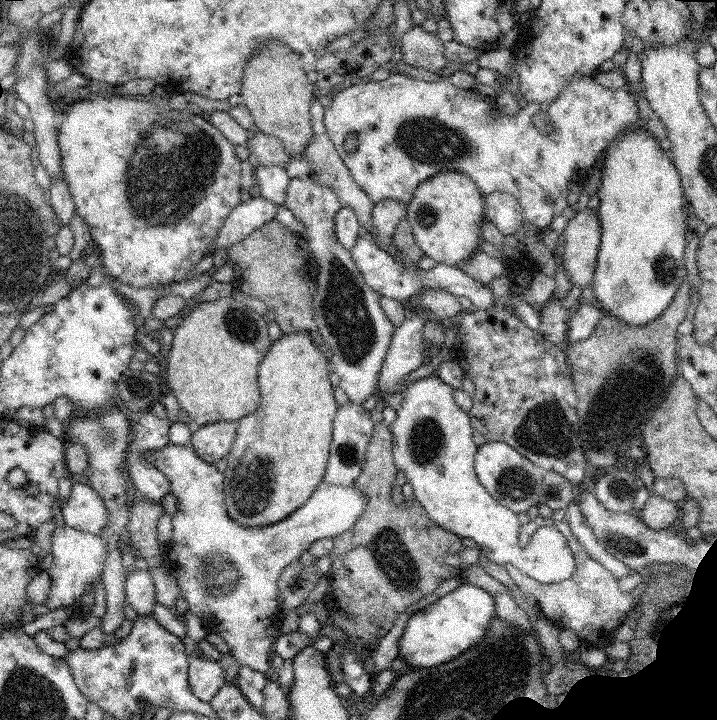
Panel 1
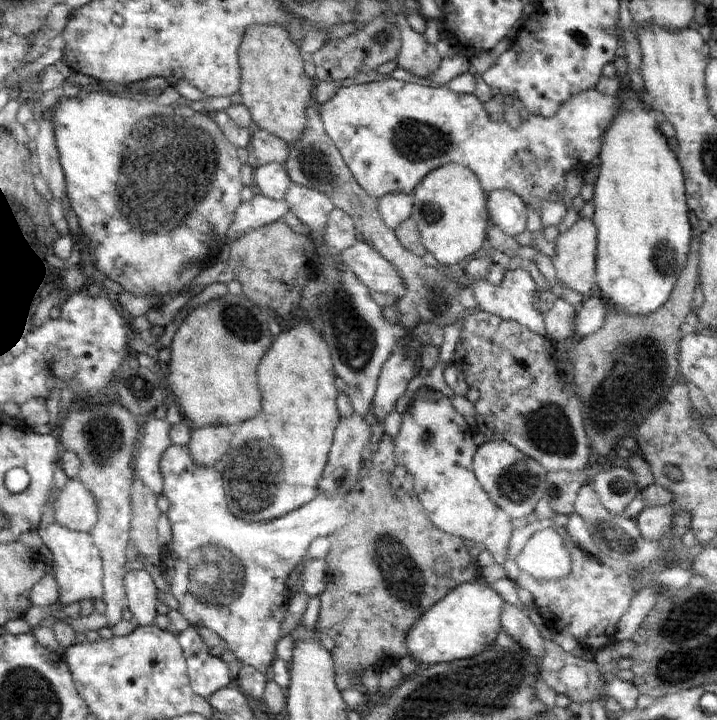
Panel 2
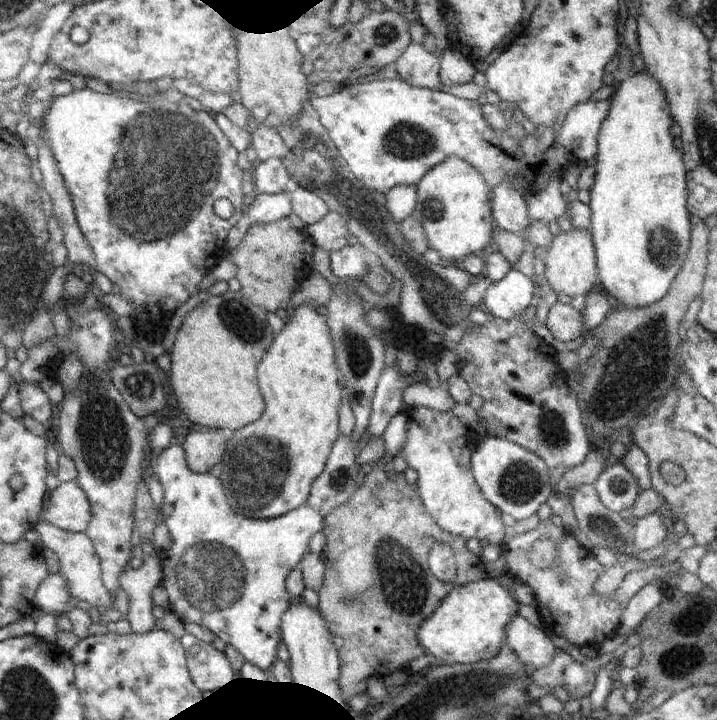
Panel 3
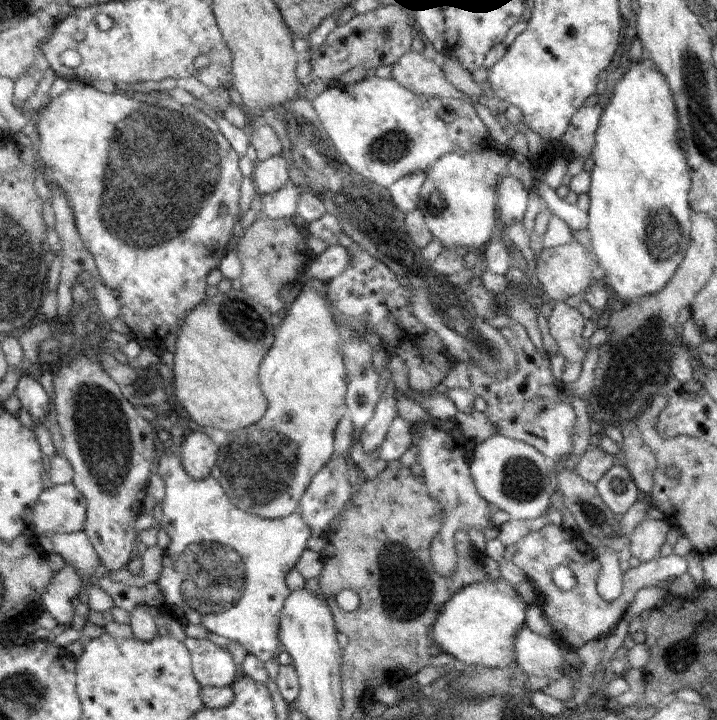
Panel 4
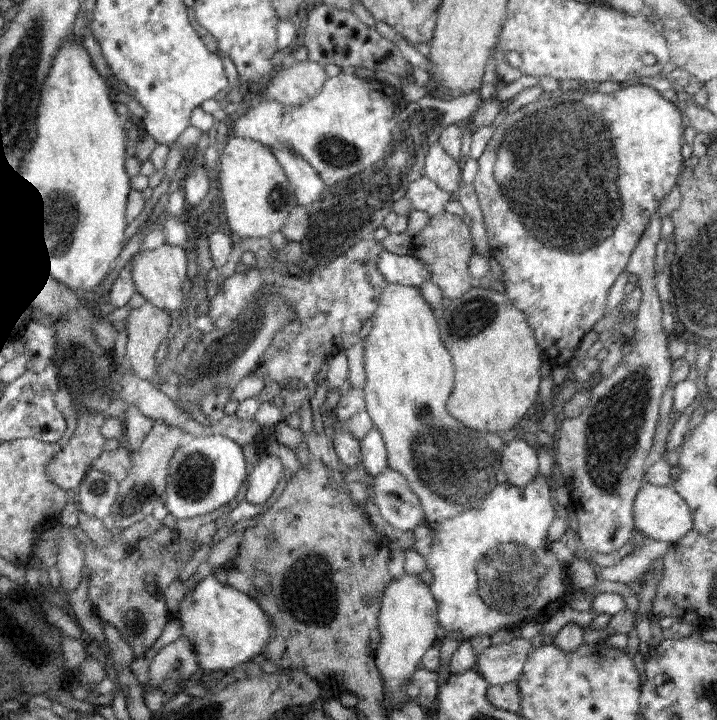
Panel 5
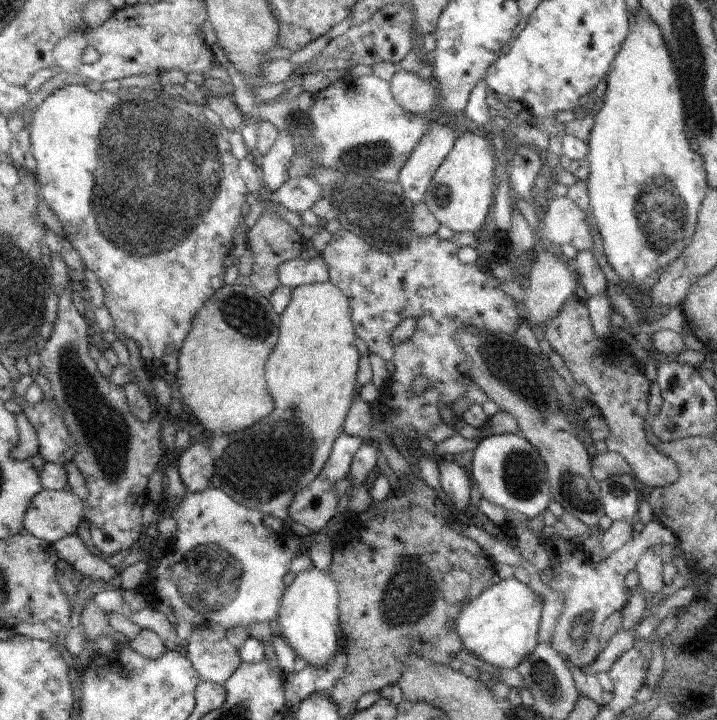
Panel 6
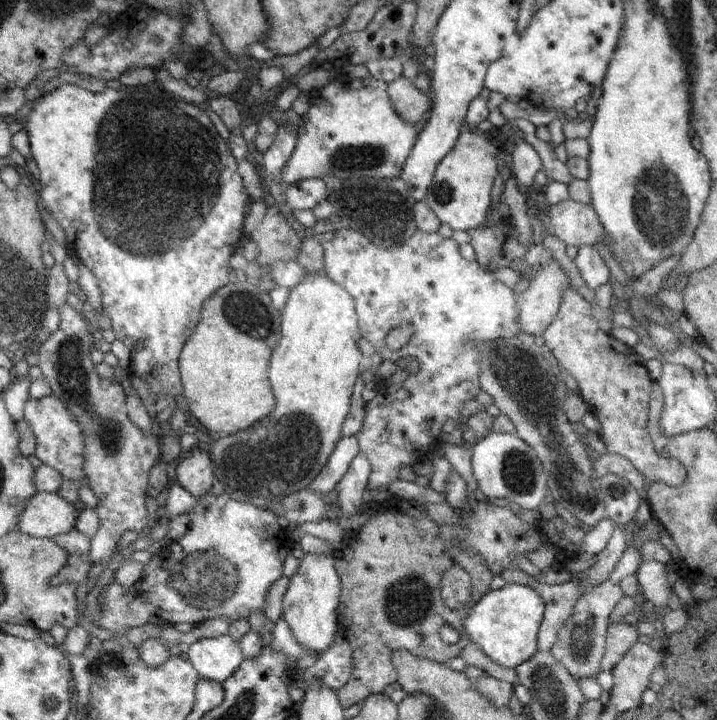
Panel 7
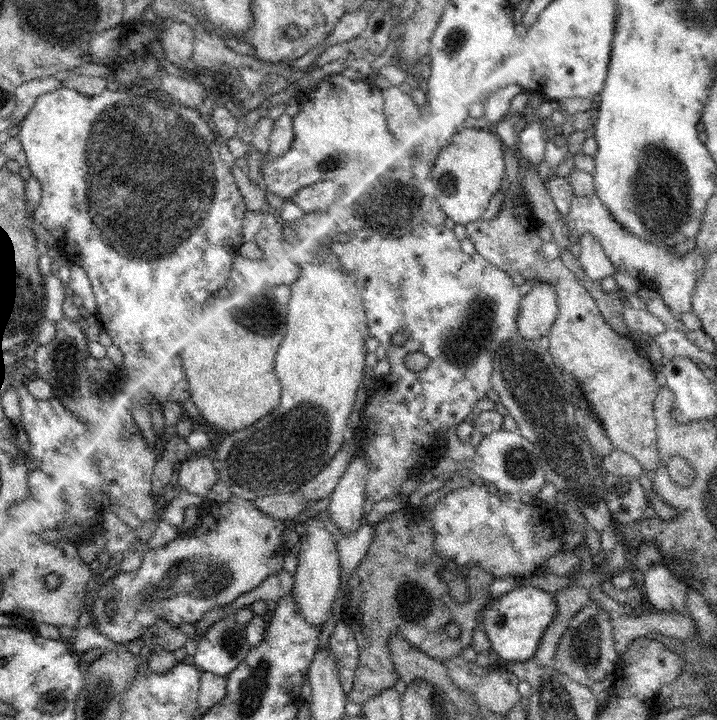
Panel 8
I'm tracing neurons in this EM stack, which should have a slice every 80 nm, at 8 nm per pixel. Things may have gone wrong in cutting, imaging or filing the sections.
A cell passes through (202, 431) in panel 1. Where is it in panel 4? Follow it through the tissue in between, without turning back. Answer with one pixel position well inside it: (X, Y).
(199, 453)

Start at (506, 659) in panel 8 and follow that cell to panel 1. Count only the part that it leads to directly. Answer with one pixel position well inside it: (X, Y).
(441, 633)

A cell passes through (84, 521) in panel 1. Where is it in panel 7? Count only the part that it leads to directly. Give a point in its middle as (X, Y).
(48, 515)

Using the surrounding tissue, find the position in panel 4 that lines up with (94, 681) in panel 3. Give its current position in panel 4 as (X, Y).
(94, 681)

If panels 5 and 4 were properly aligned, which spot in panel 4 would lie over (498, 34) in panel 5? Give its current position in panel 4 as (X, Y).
(218, 34)

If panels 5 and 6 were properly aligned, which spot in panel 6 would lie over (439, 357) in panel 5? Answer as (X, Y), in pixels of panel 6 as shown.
(277, 357)

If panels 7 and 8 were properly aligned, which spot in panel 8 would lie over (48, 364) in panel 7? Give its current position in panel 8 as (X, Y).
(44, 367)

